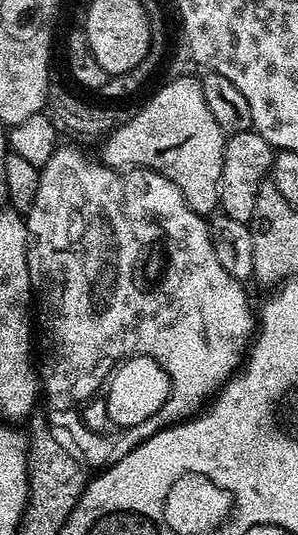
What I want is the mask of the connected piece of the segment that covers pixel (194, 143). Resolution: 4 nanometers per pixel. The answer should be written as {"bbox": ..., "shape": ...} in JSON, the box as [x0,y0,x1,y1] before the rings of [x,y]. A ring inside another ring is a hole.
{"bbox":[98,75,225,217],"shape":[[[191,75],[171,79],[132,119],[126,119],[102,140],[103,148],[98,155],[101,162],[116,169],[144,167],[146,171],[156,171],[158,175],[177,185],[177,189],[183,194],[183,200],[197,214],[204,217],[216,214],[219,207],[219,182],[225,153],[225,136],[221,125],[217,125],[217,120],[213,118],[209,104],[205,102],[202,82]]]}

